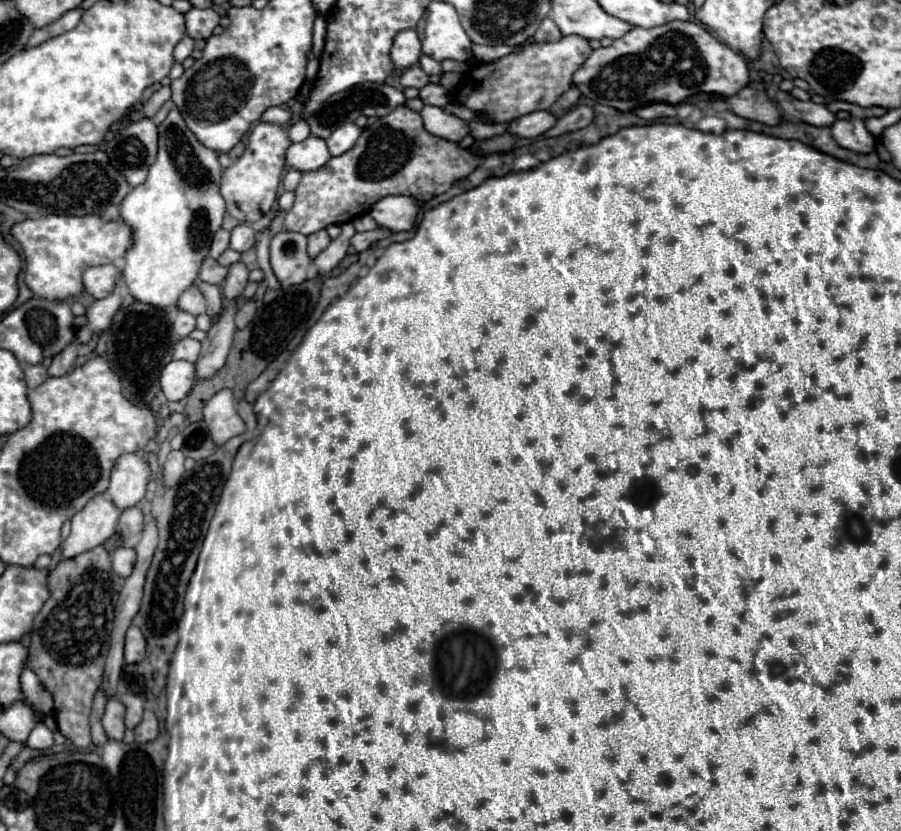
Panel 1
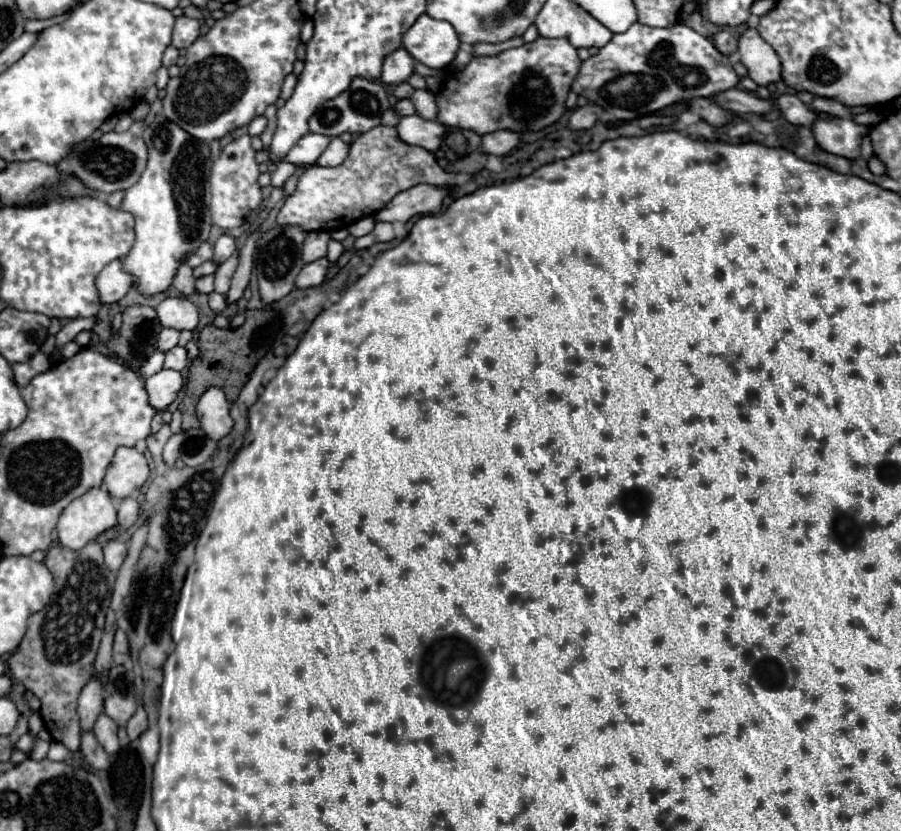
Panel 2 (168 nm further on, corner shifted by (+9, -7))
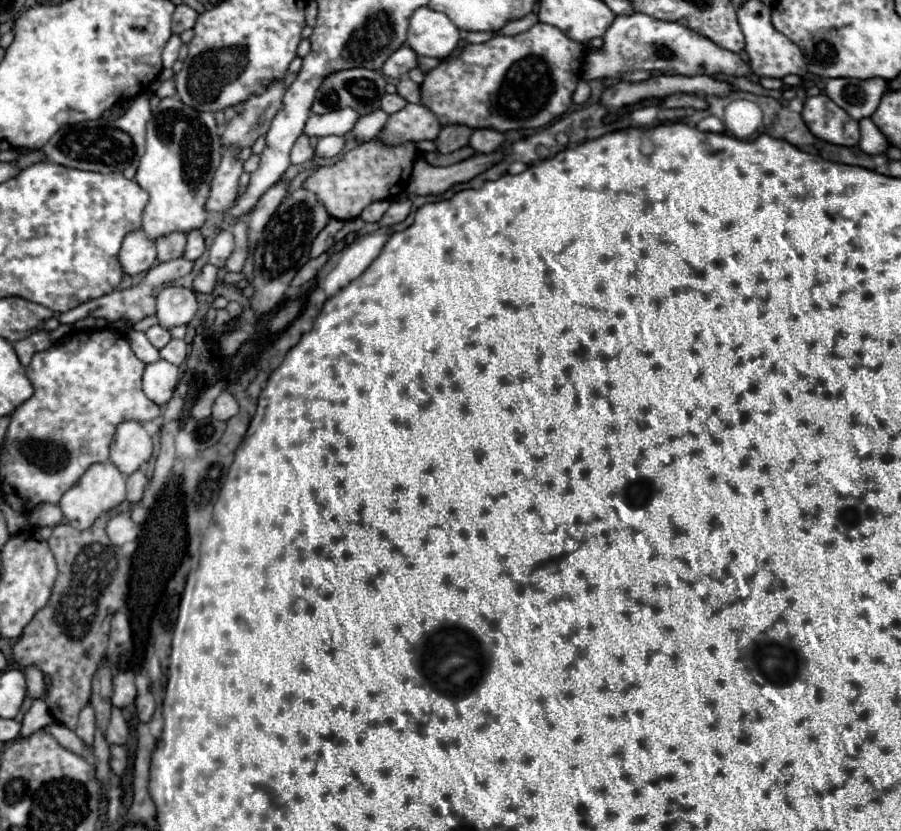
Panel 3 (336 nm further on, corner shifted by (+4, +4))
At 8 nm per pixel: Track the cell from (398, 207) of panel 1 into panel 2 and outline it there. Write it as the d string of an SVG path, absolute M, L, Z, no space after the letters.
M415 185L407 191L397 193L383 209L379 209L373 219L377 223L407 223L415 215L439 213L447 189L433 185Z

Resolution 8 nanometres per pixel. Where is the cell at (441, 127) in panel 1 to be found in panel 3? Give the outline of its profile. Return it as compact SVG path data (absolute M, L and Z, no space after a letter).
M406 104L400 112L390 114L386 126L378 134L378 142L398 146L404 142L434 140L440 132L440 122L422 104Z

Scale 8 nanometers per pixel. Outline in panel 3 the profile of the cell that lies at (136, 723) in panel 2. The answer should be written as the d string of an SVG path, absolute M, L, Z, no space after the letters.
M150 692L140 694L136 698L136 712L138 712L138 718L142 722L148 722L152 718L152 714L154 714L154 698L152 698Z

